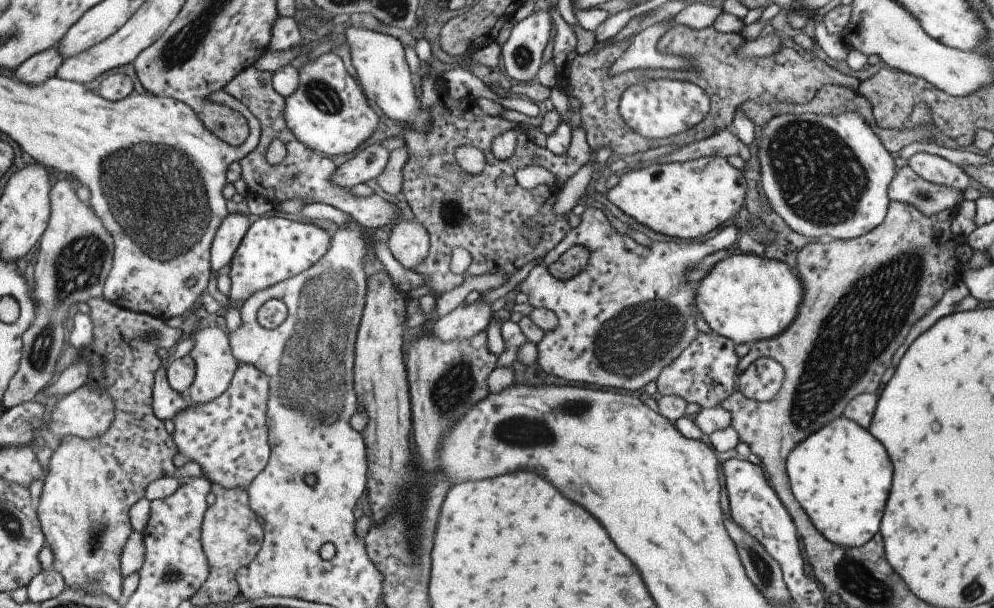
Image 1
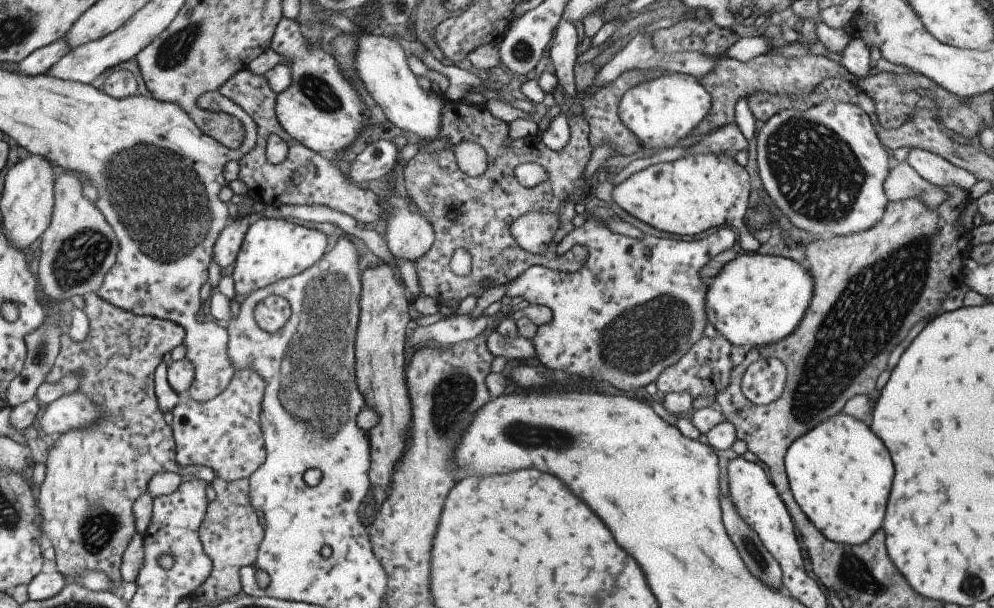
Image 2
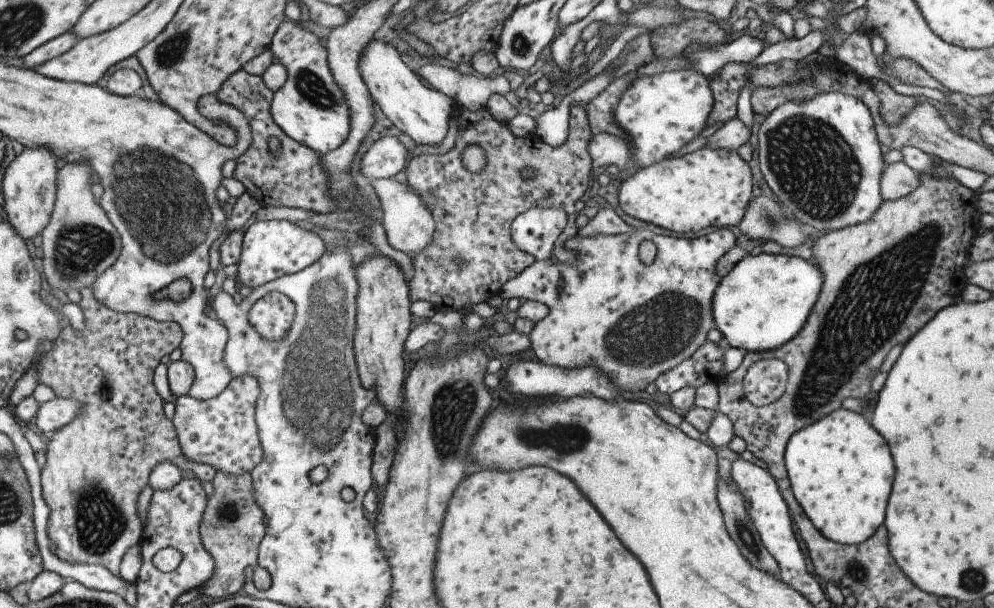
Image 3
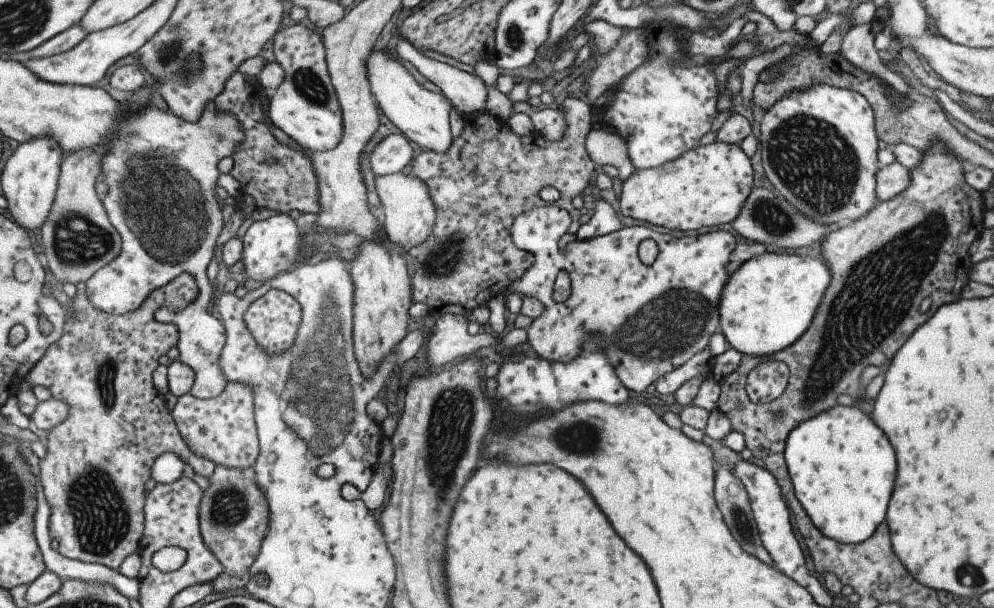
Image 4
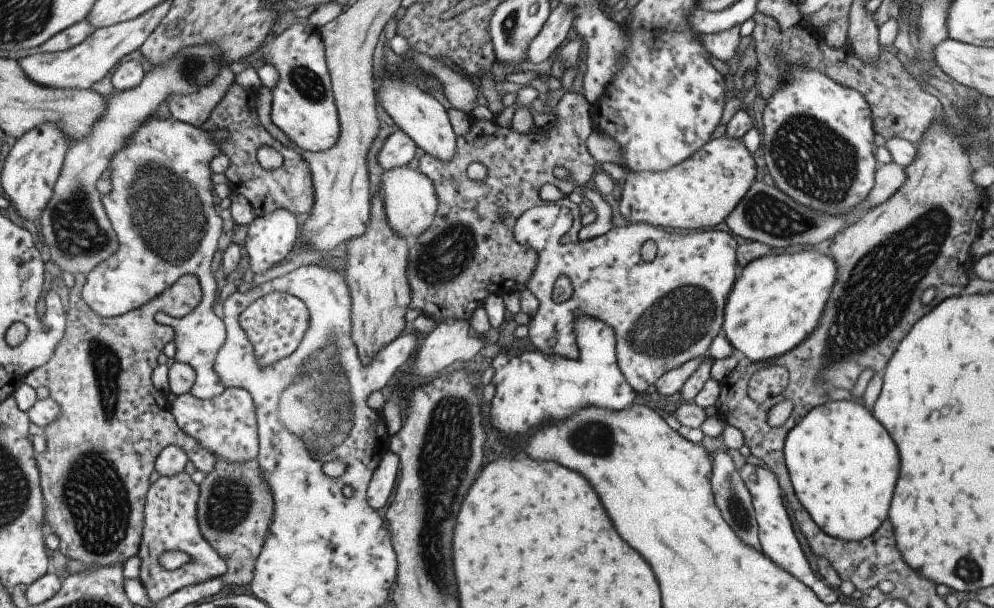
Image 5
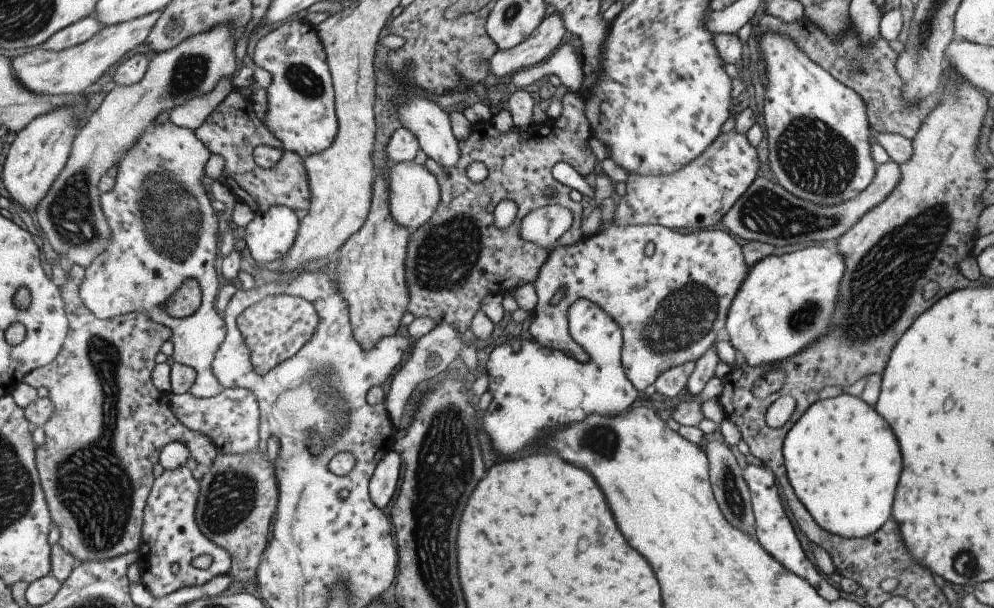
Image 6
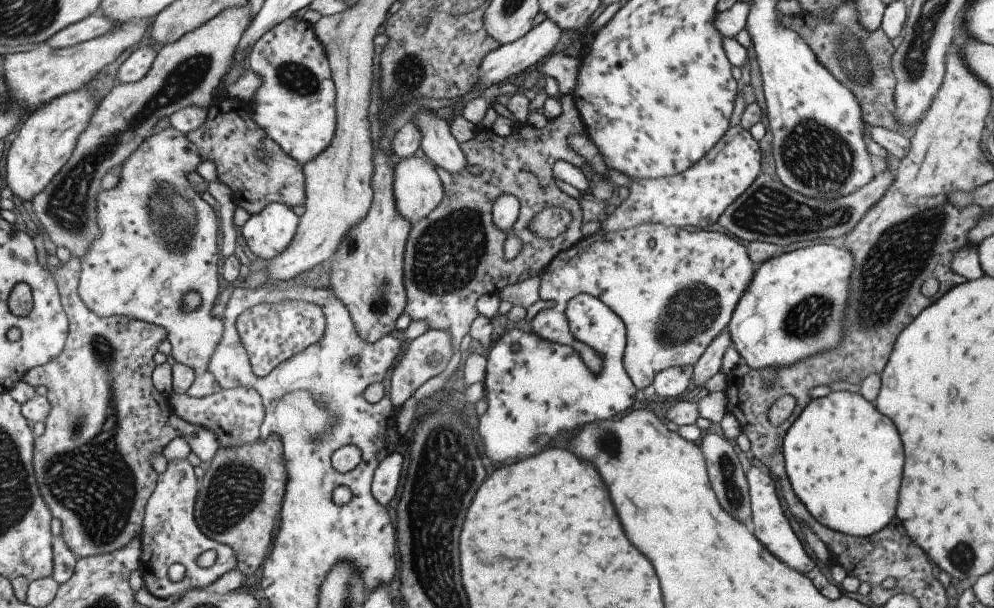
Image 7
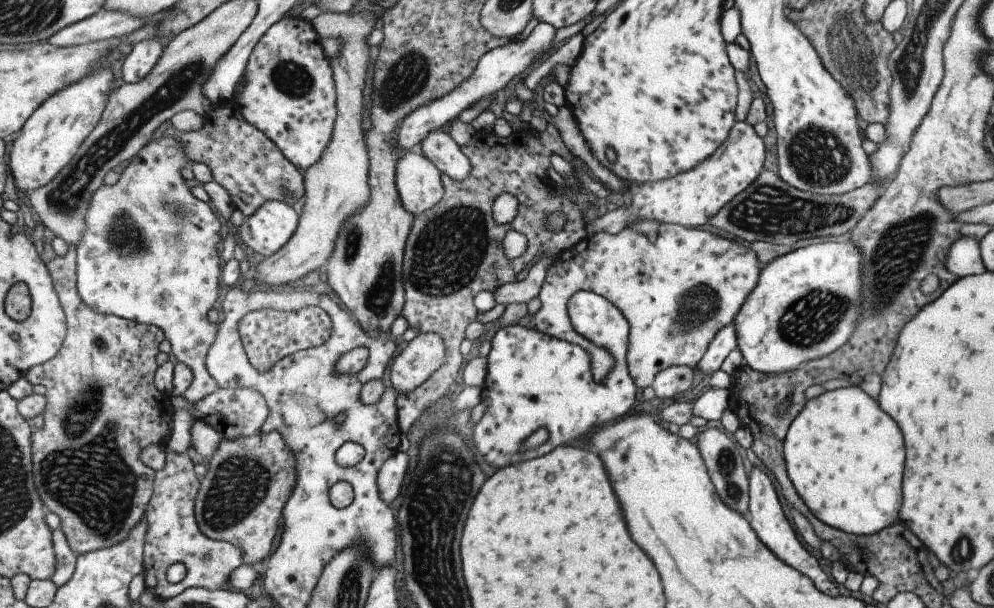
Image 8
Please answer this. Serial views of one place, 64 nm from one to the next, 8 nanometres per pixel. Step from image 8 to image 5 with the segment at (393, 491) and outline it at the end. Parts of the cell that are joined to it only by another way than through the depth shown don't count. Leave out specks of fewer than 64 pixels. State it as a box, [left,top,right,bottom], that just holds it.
[365,451,399,510]

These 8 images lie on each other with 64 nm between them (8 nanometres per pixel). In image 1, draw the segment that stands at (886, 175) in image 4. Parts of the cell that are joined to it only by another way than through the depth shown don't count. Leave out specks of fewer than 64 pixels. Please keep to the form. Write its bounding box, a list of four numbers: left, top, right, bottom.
[887,165,963,216]

